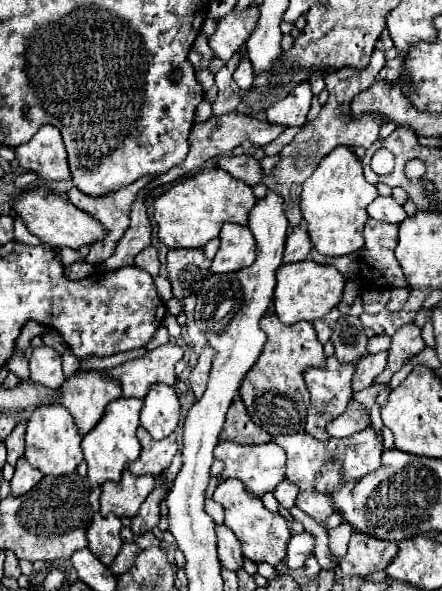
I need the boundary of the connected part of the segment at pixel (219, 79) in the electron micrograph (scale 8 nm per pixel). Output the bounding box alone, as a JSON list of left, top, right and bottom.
[213,49,245,115]

